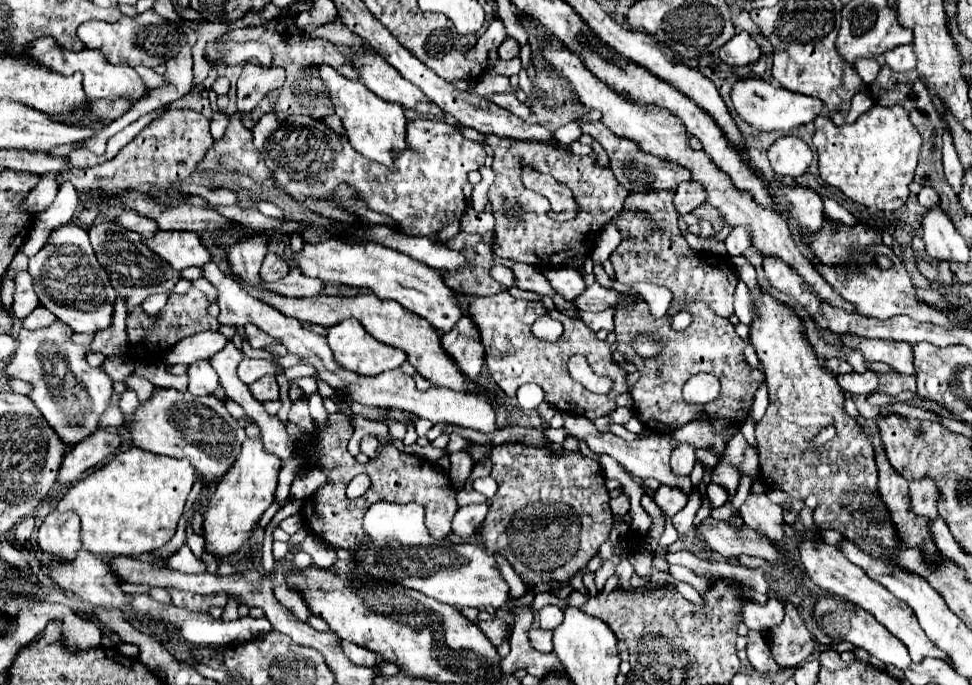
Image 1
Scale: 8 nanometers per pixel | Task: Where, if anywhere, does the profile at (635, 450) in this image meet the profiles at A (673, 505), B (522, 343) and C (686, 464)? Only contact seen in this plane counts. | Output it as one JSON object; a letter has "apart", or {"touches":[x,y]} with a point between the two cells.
{"A":{"touches":[677,487]},"B":{"touches":[579,415]},"C":{"touches":[671,470]}}

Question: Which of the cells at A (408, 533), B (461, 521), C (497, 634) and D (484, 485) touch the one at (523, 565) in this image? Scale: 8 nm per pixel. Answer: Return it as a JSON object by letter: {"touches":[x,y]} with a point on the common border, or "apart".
{"A":{"touches":[486,549]},"B":{"touches":[488,511]},"C":"apart","D":{"touches":[496,484]}}

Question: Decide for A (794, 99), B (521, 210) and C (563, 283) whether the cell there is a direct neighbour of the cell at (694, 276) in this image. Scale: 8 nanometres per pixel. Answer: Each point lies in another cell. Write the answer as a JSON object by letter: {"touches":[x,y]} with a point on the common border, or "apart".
{"A":"apart","B":{"touches":[622,206]},"C":"apart"}

